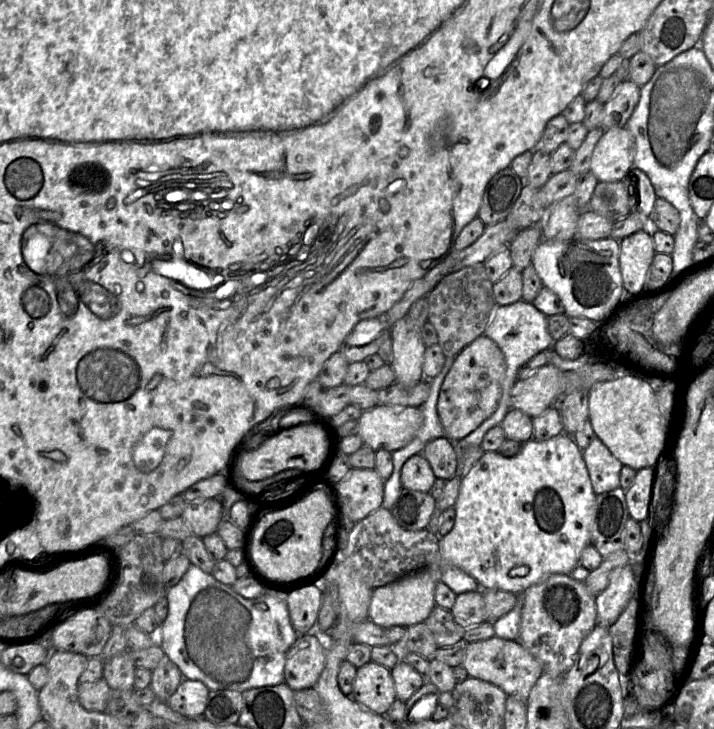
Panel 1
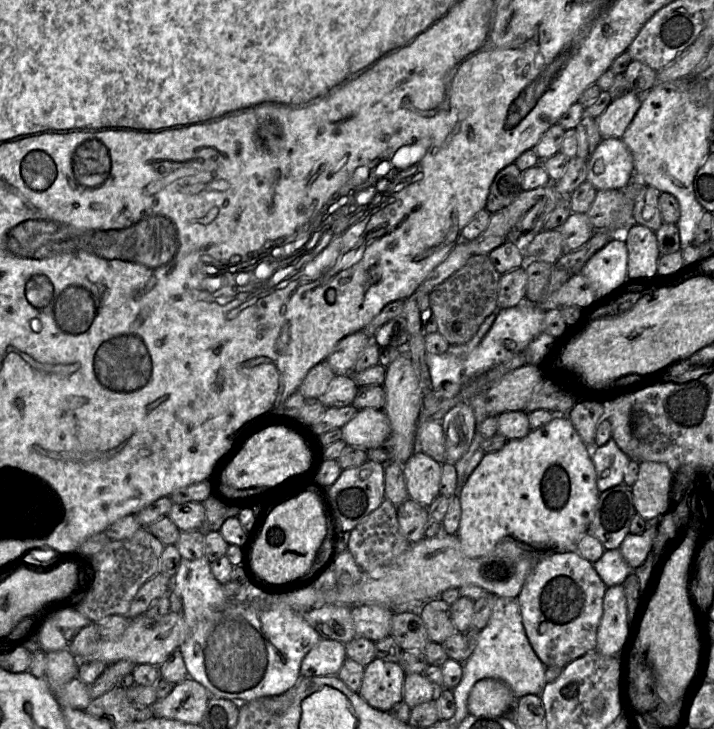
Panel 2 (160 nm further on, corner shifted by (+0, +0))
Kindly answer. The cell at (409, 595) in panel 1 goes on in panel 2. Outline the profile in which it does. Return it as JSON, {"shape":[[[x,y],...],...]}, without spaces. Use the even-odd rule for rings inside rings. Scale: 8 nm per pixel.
{"shape":[[[556,415],[548,424],[530,431],[524,438],[508,441],[501,450],[485,454],[481,462],[465,482],[459,494],[461,517],[456,535],[460,541],[463,553],[470,558],[496,556],[500,558],[542,559],[544,556],[551,553],[575,550],[575,546],[580,538],[588,533],[599,497],[591,451],[592,449],[584,444],[567,416]]]}

